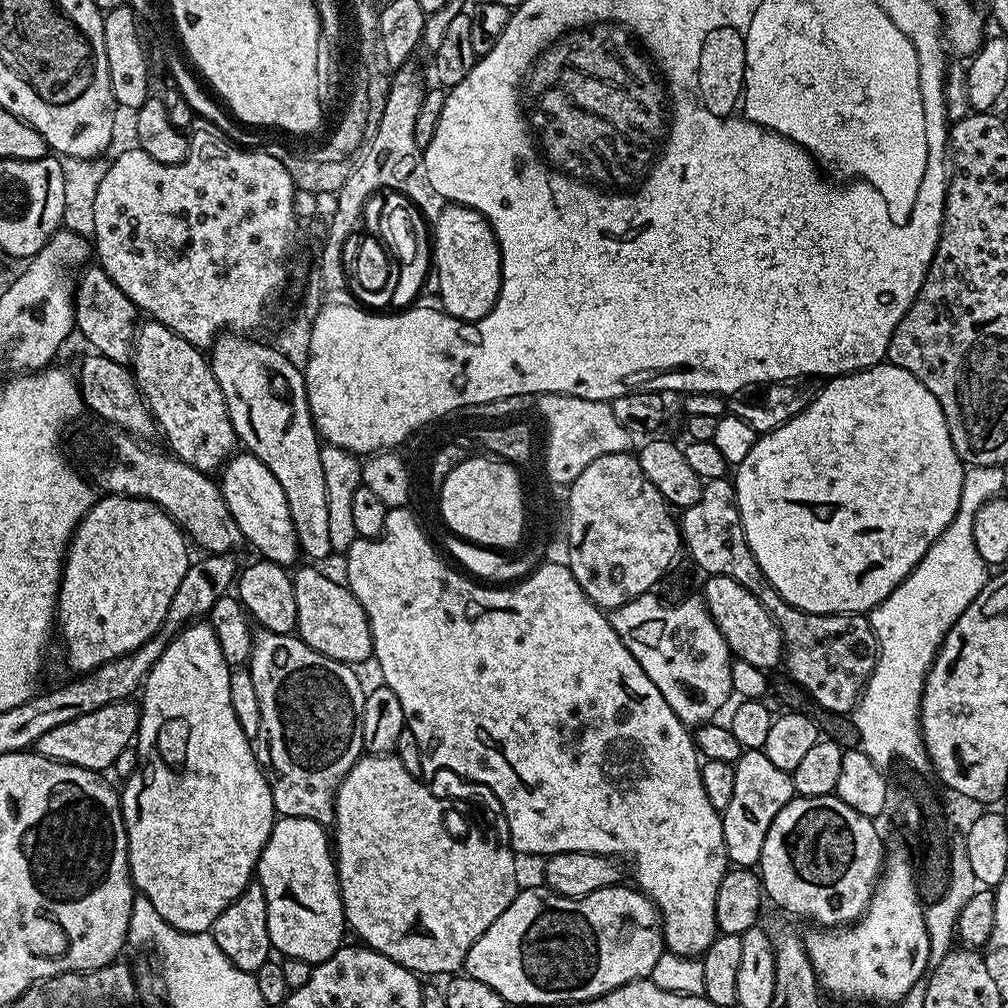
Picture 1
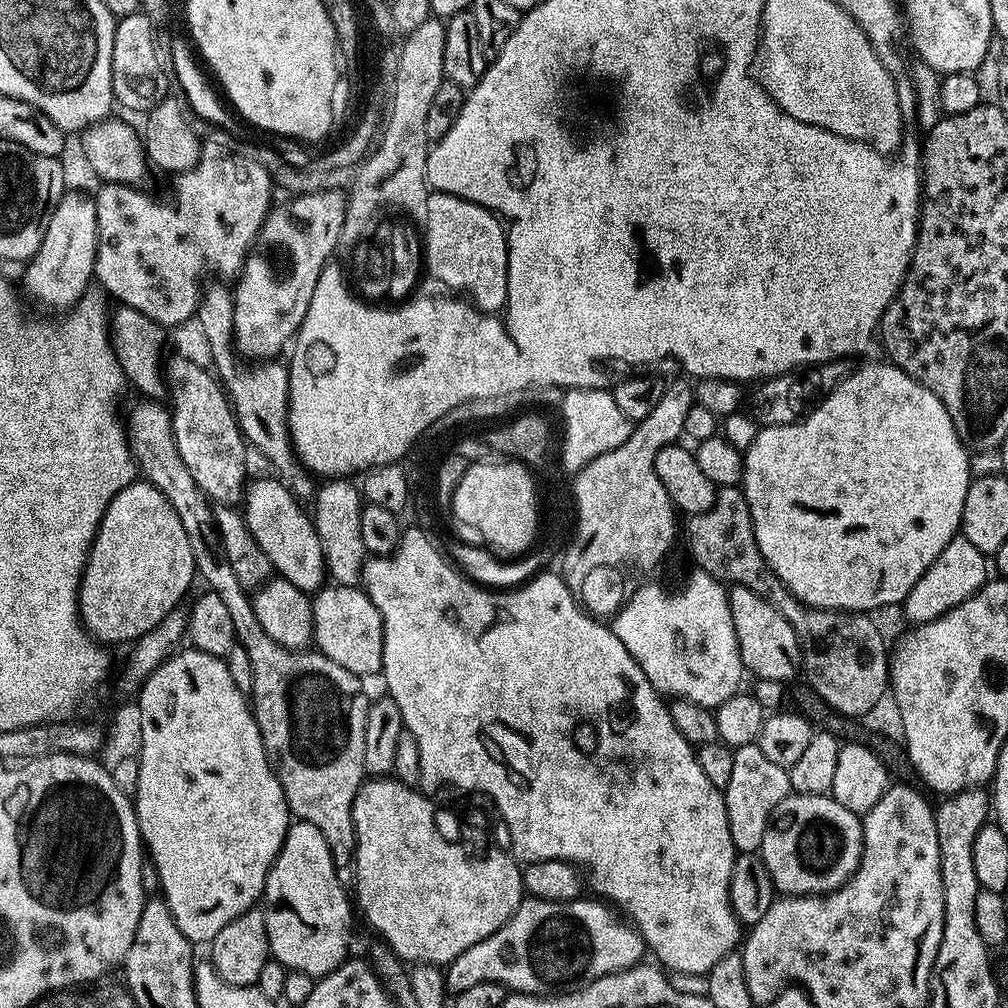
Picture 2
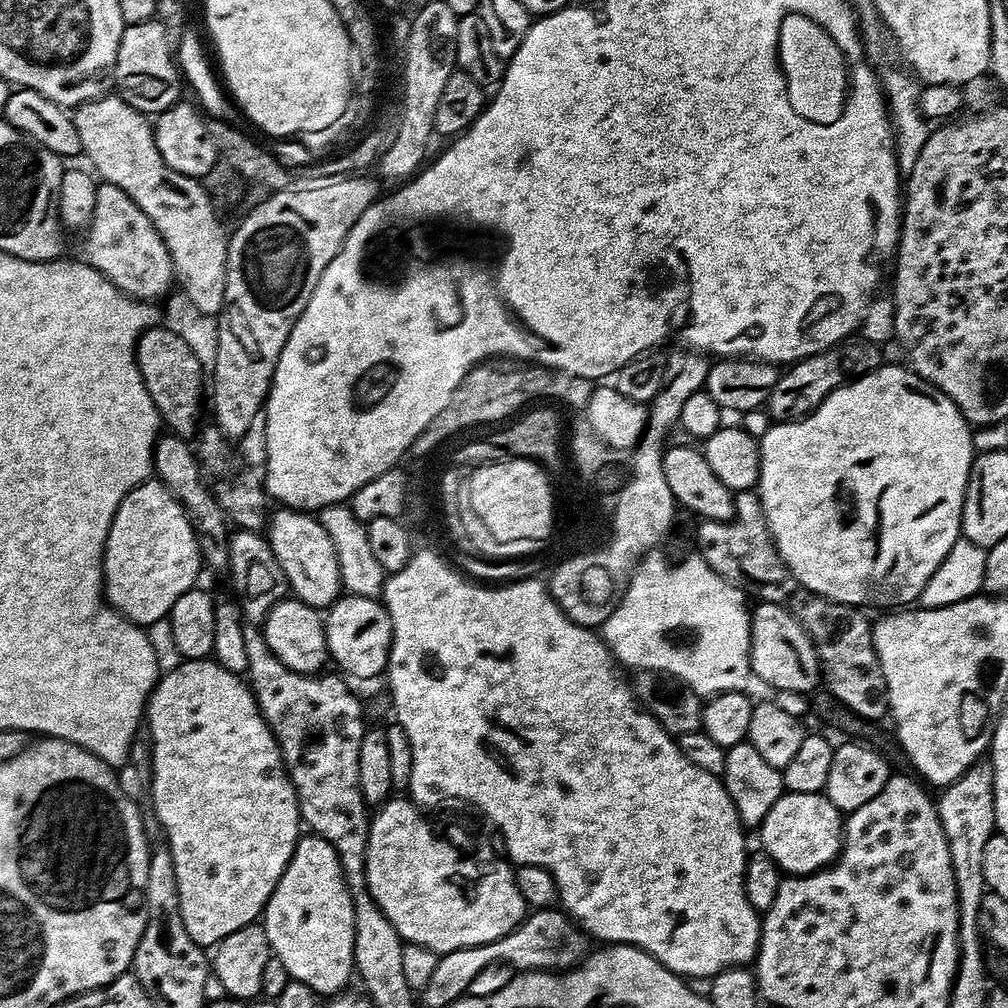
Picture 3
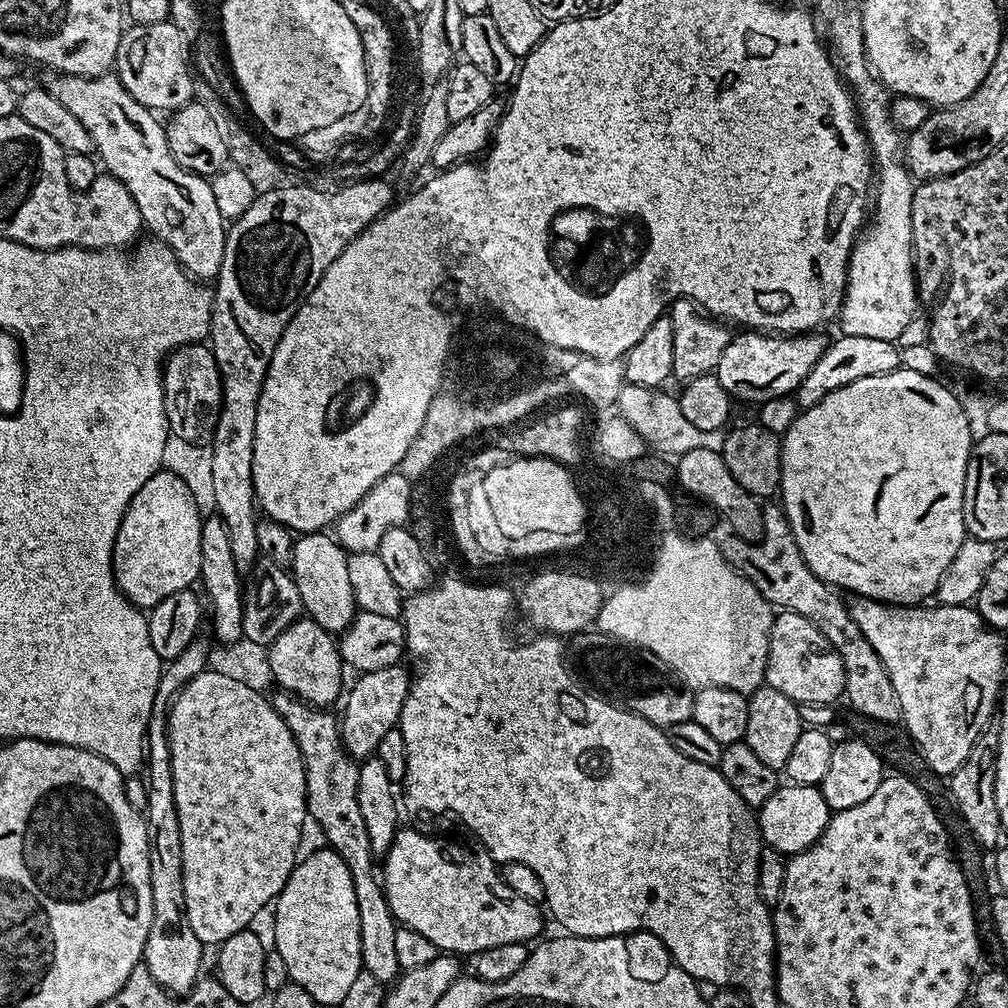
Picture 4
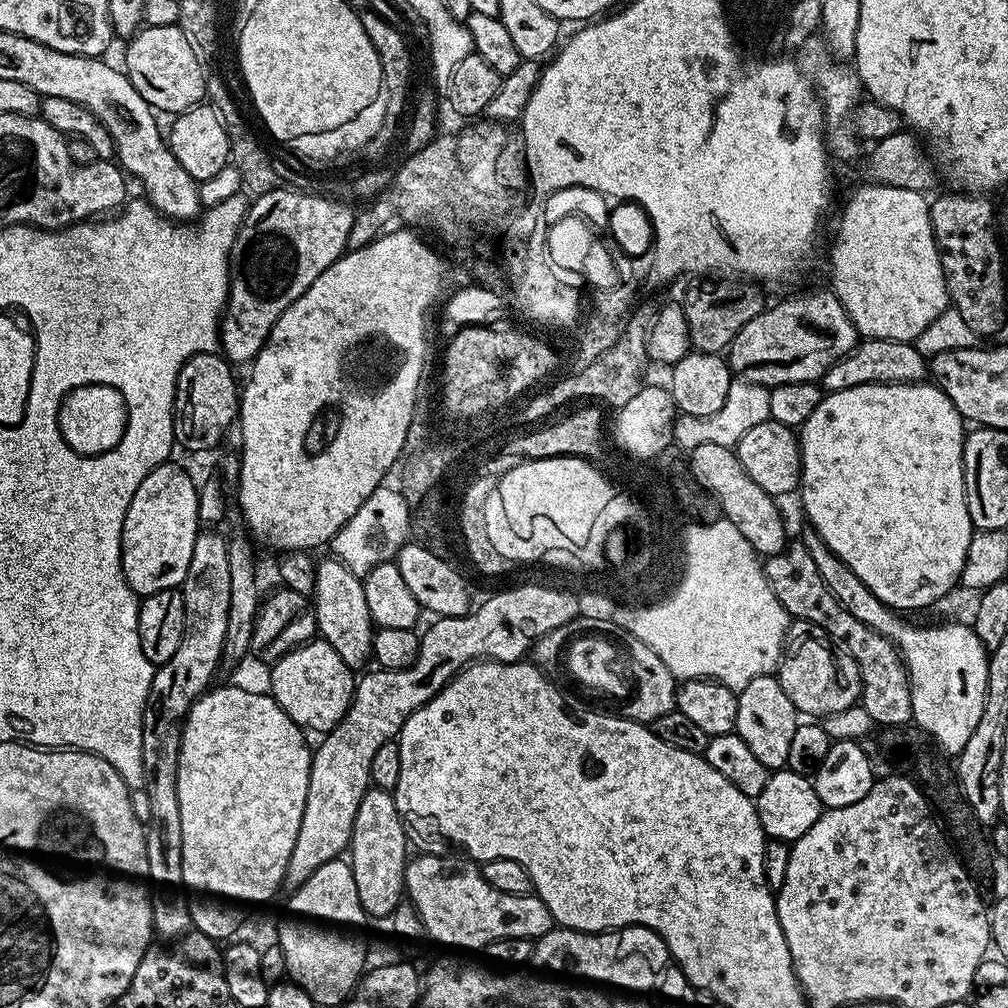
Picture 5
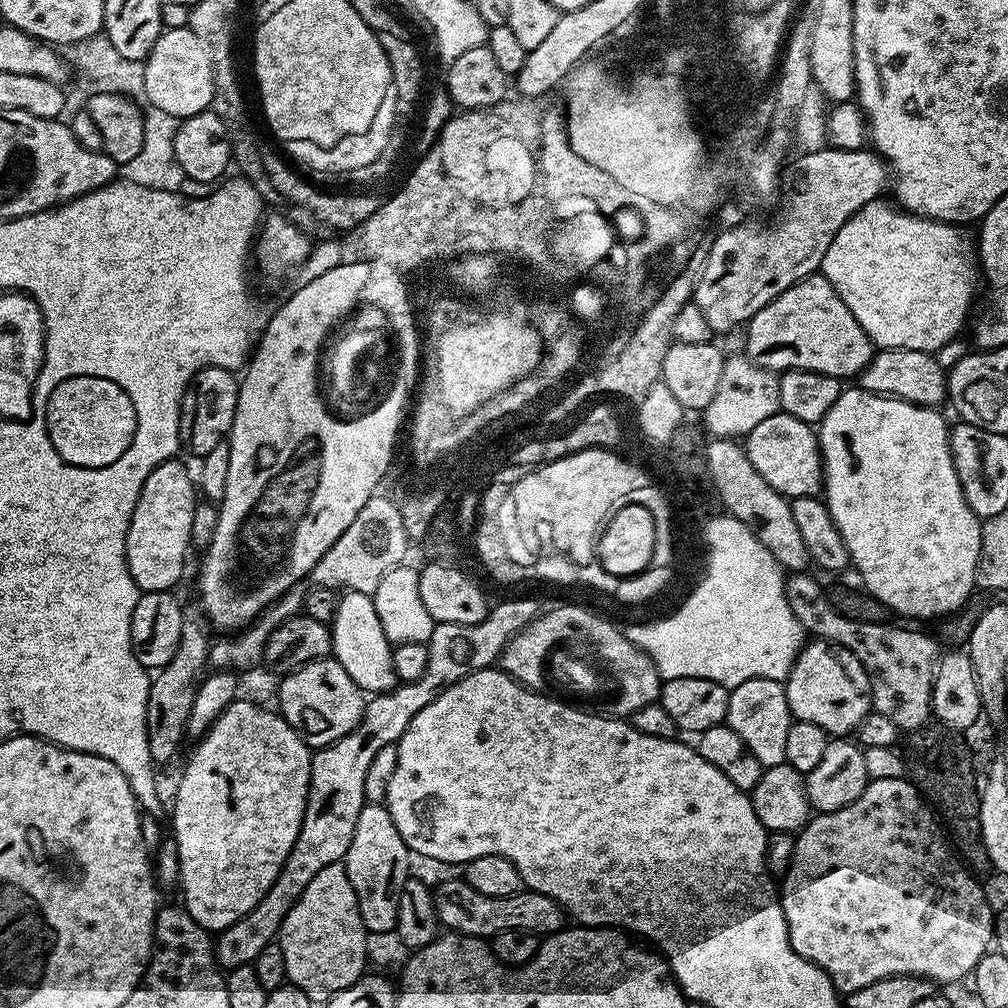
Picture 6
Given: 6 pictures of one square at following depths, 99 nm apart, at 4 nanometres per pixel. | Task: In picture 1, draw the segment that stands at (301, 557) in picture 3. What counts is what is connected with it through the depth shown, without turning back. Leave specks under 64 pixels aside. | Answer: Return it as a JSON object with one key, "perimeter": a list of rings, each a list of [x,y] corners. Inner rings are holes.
{"perimeter":[[[247,450],[237,451],[219,473],[218,483],[226,506],[234,522],[238,522],[238,530],[242,530],[245,541],[249,545],[252,543],[265,560],[285,566],[295,565],[301,550],[294,522],[290,518],[290,506],[286,506],[286,494],[282,494],[278,478],[266,470],[264,463]]]}

